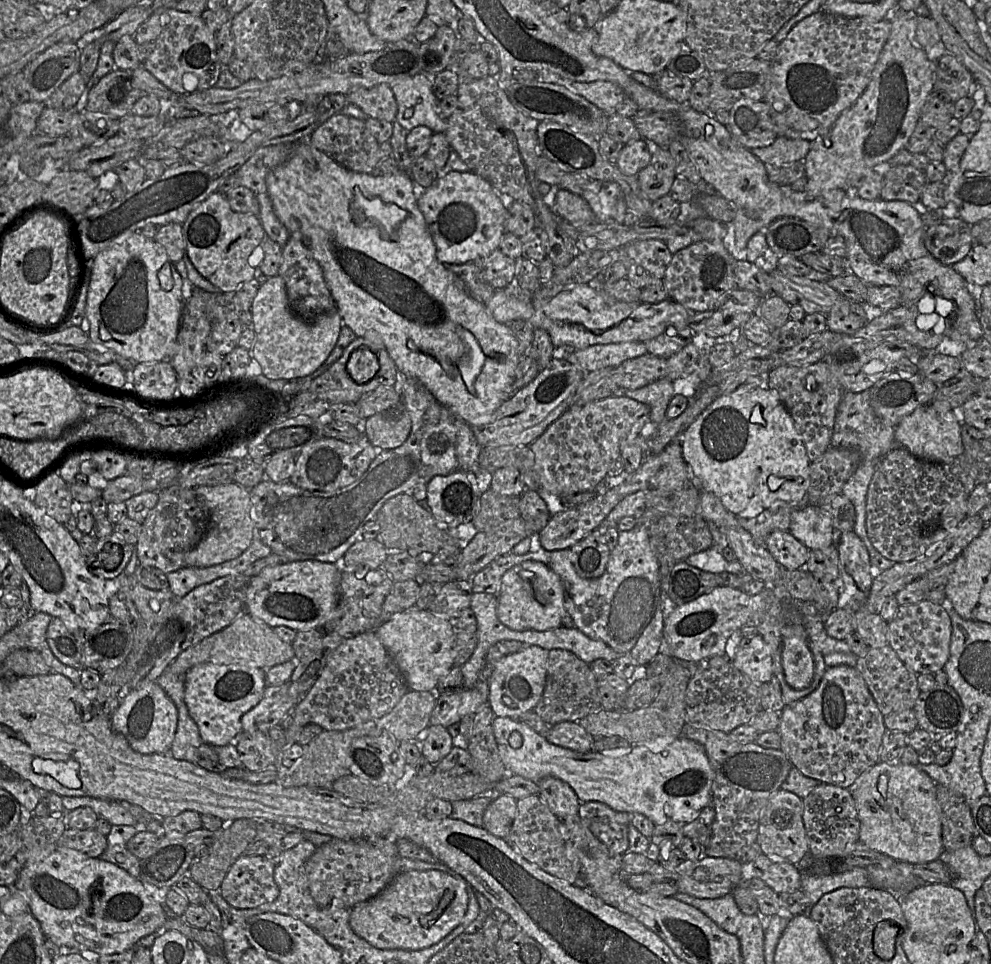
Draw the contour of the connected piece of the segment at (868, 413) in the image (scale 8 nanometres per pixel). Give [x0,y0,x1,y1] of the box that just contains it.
[830,390,895,572]

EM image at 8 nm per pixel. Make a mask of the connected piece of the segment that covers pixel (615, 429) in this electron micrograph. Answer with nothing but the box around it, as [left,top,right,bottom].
[531,396,651,515]

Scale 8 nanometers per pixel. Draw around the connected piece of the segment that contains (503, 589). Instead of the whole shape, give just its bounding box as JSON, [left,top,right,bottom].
[497,561,566,631]

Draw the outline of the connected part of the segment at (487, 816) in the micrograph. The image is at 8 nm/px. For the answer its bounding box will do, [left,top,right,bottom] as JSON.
[483,795,517,839]

